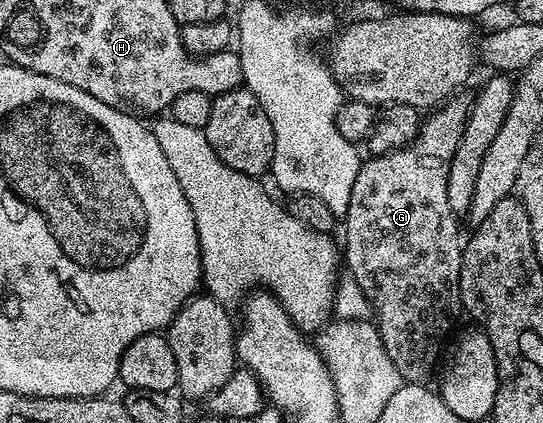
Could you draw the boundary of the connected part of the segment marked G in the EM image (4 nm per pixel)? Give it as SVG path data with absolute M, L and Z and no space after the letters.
M452 98L434 109L428 115L431 117L420 123L419 132L410 144L383 156L364 159L353 182L353 194L349 194L349 210L345 217L347 237L341 240L345 268L347 264L350 279L361 286L371 303L381 342L407 382L430 381L435 363L439 364L444 355L449 340L447 335L455 319L461 316L459 279L465 244L462 239L459 241L459 224L455 221L458 219L447 197L449 162L453 162L453 154L457 152L457 142L465 130L469 111L468 101L459 99Z

